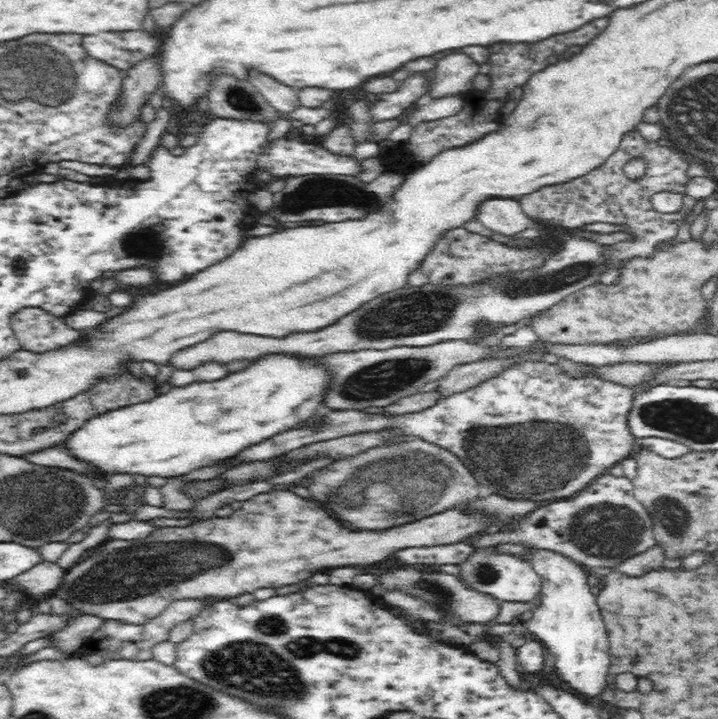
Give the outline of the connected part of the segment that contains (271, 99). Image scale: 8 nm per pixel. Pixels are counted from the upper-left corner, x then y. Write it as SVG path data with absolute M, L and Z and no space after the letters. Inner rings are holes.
M254 68L248 70L248 80L278 112L288 113L299 107L297 92L294 88L270 78L264 72L258 72Z

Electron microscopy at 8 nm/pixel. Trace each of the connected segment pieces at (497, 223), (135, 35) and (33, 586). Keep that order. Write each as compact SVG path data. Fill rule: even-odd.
M508 198L485 202L478 210L478 220L486 228L504 236L518 236L536 224L522 210L519 201Z
M143 29L126 32L98 32L96 36L84 36L82 48L86 55L110 64L122 71L132 68L158 52L160 42Z
M44 561L34 568L30 568L28 572L12 578L12 580L2 580L4 584L22 585L23 590L31 597L53 596L56 590L62 586L64 582L64 574L66 569L58 566L56 562Z

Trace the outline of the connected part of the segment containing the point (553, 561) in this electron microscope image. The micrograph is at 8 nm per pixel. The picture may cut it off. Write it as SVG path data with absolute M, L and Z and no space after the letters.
M526 549L523 555L518 557L526 558L532 562L534 569L537 570L539 577L542 579L541 592L543 594L539 607L534 608L533 616L522 622L522 628L519 634L531 632L544 644L545 652L548 656L552 656L551 664L556 664L556 674L560 676L560 682L572 690L578 692L575 694L584 700L596 700L604 694L604 690L608 688L608 671L610 670L610 649L605 622L601 617L597 604L596 589L588 584L588 573L579 563L572 561L570 558L562 556L558 553L550 553L546 550Z

